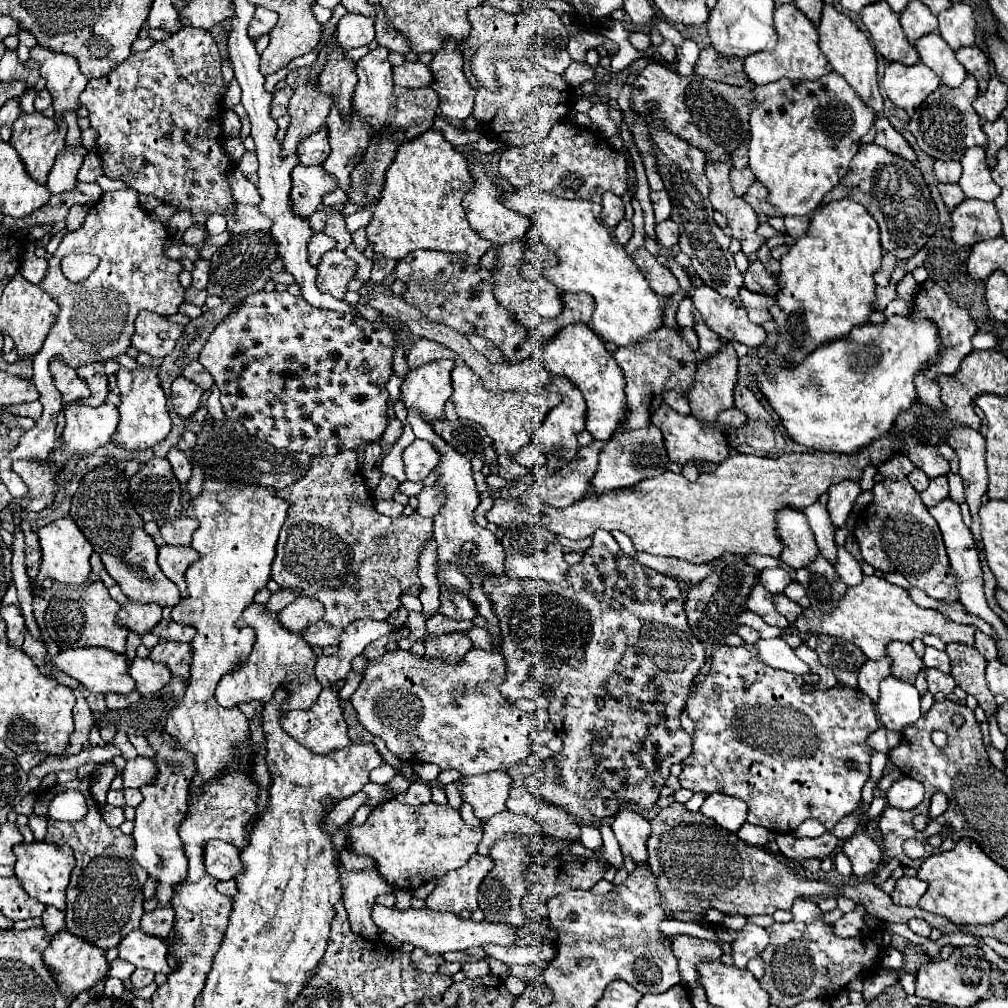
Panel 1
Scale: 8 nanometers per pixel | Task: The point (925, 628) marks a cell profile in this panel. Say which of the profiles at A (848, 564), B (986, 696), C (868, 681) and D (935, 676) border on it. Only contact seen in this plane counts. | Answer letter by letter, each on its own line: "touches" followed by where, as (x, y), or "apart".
A: touches (857, 583)
B: touches (961, 642)
C: touches (875, 659)
D: apart

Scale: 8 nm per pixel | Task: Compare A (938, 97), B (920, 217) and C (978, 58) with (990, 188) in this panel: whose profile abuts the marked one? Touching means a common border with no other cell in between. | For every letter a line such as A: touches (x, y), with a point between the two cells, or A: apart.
A: touches (971, 147)
B: apart
C: apart

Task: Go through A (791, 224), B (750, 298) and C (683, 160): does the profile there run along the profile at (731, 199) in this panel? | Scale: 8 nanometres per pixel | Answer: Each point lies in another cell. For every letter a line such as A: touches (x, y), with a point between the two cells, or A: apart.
A: apart
B: apart
C: touches (710, 185)

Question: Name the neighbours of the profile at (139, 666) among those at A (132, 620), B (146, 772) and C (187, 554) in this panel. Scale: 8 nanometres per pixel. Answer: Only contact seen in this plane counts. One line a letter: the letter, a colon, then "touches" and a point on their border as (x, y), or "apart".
A: apart
B: apart
C: apart

